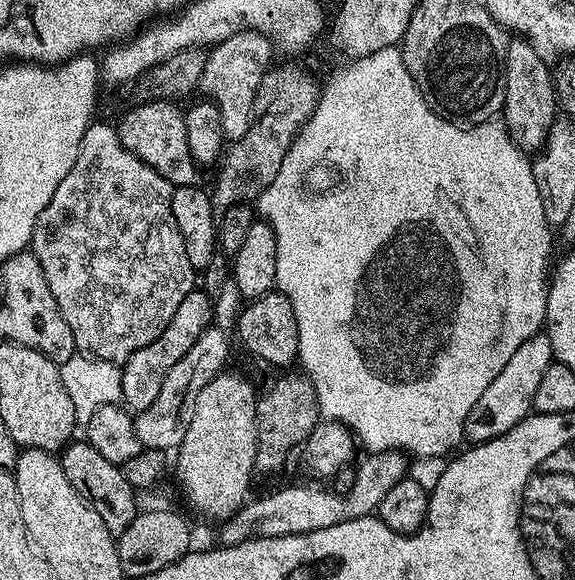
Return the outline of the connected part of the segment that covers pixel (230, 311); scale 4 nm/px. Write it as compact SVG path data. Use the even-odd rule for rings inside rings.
M227 282L219 289L213 305L213 324L201 337L171 366L167 378L163 378L163 387L159 389L159 395L152 405L143 412L136 413L136 434L142 447L159 449L168 453L181 447L183 434L187 434L187 426L191 426L191 414L195 414L195 398L199 398L199 390L211 382L218 374L226 371L229 360L229 336L234 335L235 321L239 315L239 305L243 297L233 283Z

